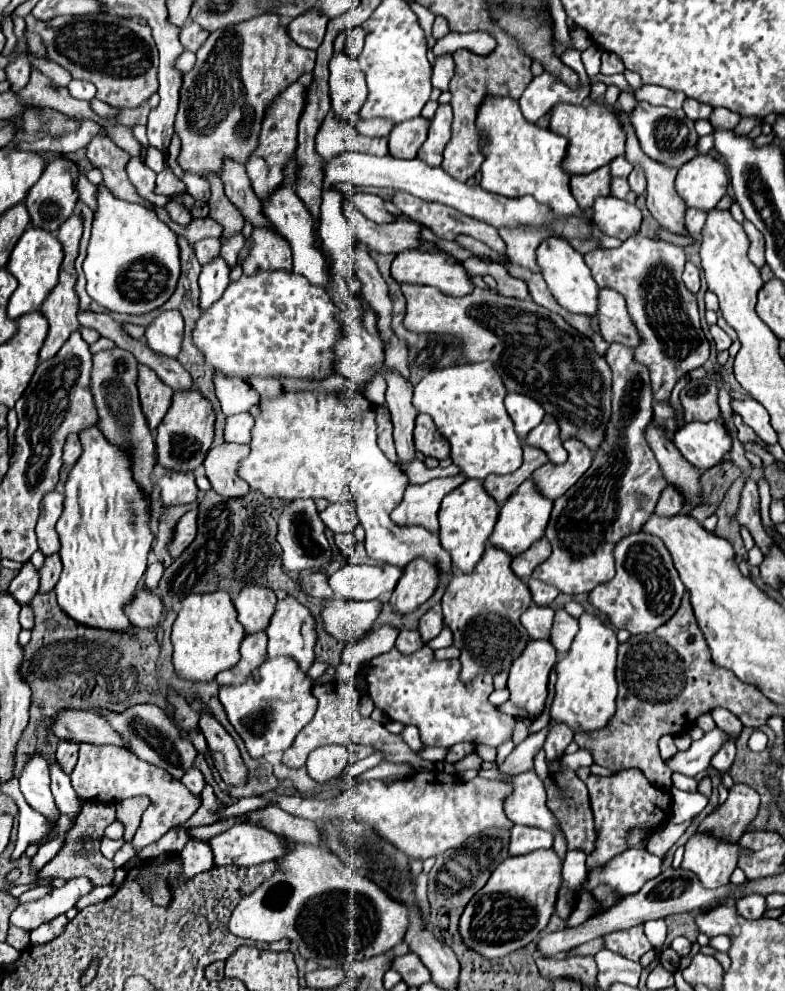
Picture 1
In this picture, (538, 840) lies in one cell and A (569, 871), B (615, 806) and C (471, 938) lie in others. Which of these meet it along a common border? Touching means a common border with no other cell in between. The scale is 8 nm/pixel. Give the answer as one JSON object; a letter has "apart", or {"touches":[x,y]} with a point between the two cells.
{"A":"apart","B":"apart","C":{"touches":[531,851]}}

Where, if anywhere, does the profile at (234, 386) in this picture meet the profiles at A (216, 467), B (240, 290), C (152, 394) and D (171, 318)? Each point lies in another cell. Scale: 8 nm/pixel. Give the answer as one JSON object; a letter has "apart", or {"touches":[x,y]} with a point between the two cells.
{"A":"apart","B":{"touches":[228,374]},"C":"apart","D":"apart"}

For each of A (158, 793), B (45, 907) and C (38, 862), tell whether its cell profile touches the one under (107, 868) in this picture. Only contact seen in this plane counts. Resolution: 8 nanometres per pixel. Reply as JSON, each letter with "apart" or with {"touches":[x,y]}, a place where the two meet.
{"A":{"touches":[101,801]},"B":{"touches":[84,877]},"C":{"touches":[56,854]}}

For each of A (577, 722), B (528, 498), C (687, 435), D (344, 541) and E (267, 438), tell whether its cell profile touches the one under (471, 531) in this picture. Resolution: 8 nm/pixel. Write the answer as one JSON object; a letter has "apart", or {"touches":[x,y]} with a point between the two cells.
{"A":"apart","B":{"touches":[494,524]},"C":"apart","D":"apart","E":{"touches":[445,550]}}

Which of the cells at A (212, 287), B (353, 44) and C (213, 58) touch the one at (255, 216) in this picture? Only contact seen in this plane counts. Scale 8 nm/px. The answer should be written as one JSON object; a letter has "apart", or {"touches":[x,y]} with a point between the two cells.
{"A":"apart","B":"apart","C":{"touches":[230,160]}}

